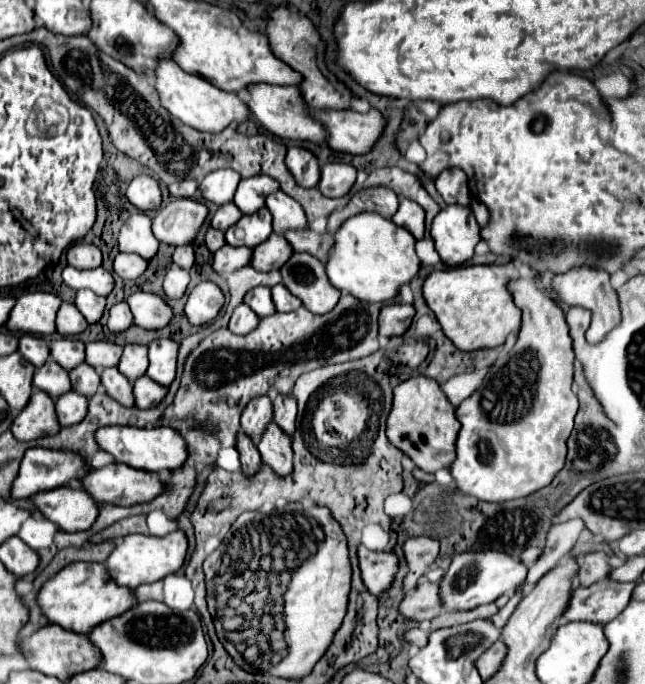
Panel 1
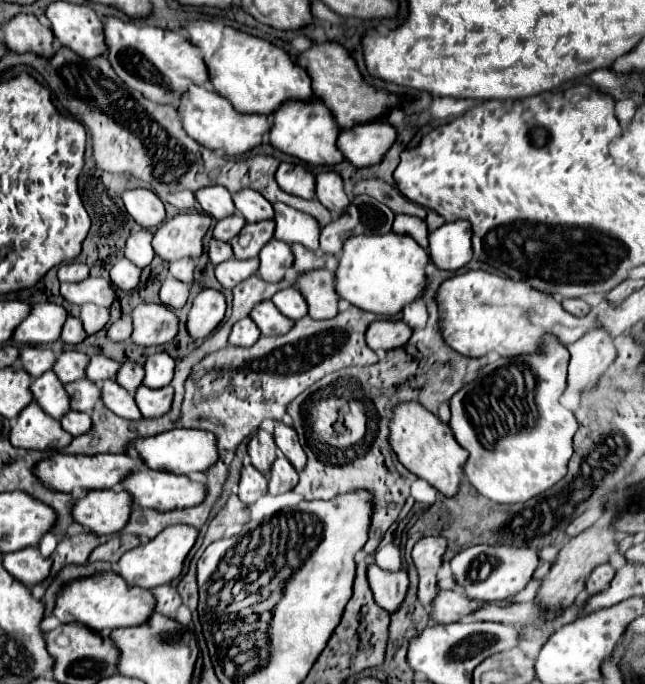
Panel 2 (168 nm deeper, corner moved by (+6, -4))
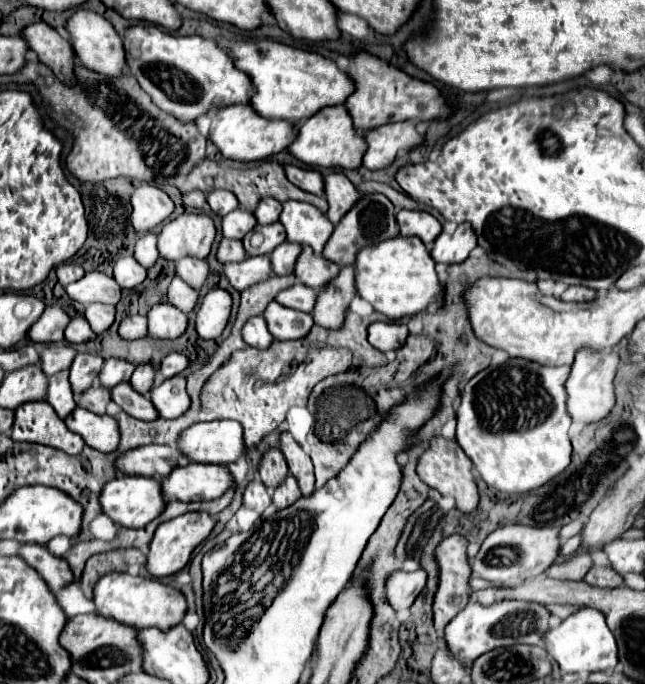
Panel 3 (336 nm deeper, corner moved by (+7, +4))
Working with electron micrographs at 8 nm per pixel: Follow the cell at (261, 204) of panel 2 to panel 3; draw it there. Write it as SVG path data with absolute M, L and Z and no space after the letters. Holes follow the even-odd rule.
M264 197L264 199L260 199L260 203L254 209L254 217L256 217L256 221L260 225L266 225L266 223L278 221L278 213L280 211L282 211L282 205L276 199Z

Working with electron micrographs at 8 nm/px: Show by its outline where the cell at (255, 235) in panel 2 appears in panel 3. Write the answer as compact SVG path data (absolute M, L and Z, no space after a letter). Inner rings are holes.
M280 221L270 223L270 225L256 225L254 231L262 233L264 235L264 241L262 241L260 247L252 247L250 245L250 235L246 235L242 239L242 243L244 243L244 249L246 249L248 255L266 255L266 253L272 253L276 245L280 245L282 241L286 241L286 231L280 225Z

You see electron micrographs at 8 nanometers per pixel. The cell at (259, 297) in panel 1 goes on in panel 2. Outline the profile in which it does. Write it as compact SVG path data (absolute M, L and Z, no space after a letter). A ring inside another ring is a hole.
M263 301L259 303L253 311L251 311L251 319L255 321L255 325L259 327L259 331L263 335L279 335L279 333L287 333L287 329L291 329L291 325L295 325L295 321L291 321L289 317L285 317L283 313L277 311L277 307L271 301Z

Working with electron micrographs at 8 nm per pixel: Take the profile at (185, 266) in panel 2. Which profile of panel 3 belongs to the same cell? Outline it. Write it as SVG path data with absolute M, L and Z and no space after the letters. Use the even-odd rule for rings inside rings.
M182 257L176 261L176 275L182 277L190 287L200 289L208 277L208 263L196 257Z

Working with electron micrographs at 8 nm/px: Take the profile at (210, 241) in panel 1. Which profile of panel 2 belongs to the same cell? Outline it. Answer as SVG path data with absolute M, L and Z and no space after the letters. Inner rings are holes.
M213 239L209 243L209 259L211 259L213 265L219 265L219 263L231 259L231 257L233 257L233 249L231 249L229 243L223 243L223 241L217 241L217 239Z

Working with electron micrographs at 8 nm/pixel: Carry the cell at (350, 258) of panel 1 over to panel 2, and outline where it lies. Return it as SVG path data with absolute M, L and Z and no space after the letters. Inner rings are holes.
M353 235L343 245L339 269L335 271L335 289L341 299L363 311L371 311L383 317L395 317L407 303L413 303L419 297L427 281L427 263L427 251L409 235Z

